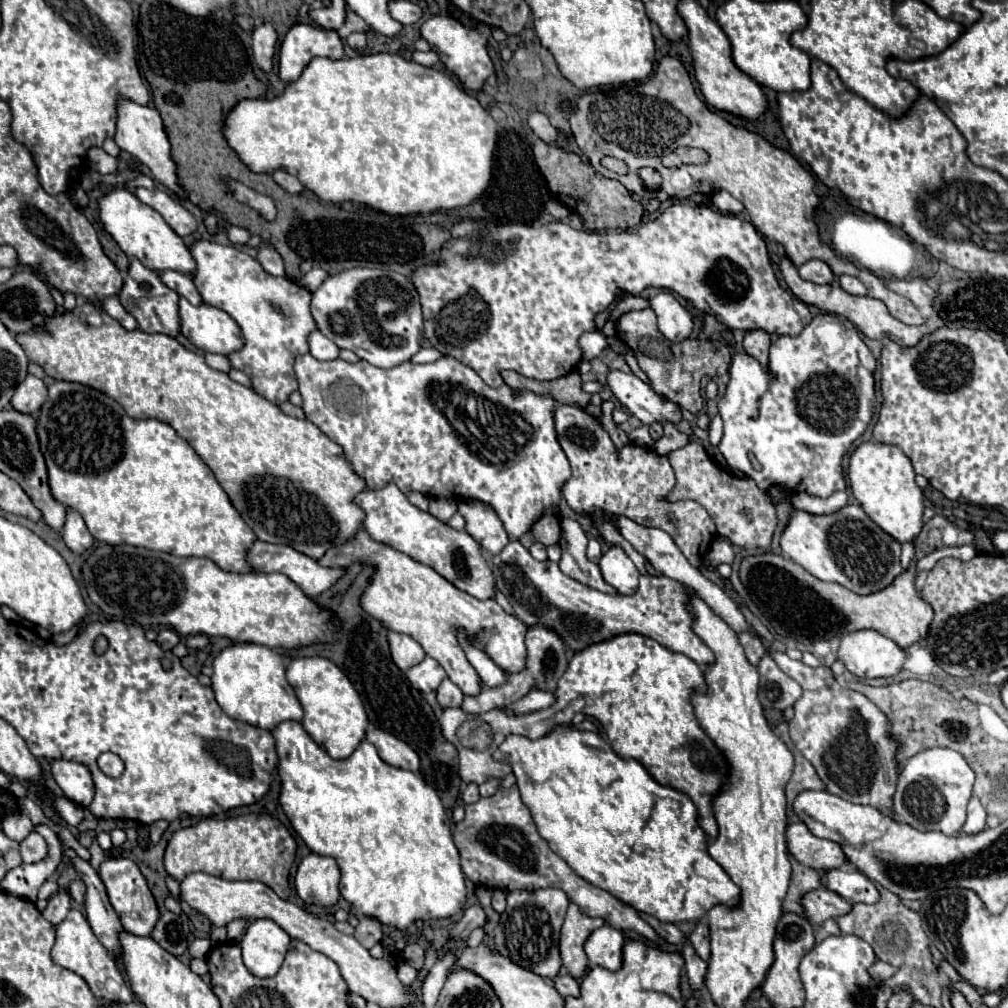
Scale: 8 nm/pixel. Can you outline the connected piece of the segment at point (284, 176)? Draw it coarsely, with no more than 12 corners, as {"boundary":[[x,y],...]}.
{"boundary":[[275,171],[275,179],[285,191],[301,193],[303,185],[287,171]]}

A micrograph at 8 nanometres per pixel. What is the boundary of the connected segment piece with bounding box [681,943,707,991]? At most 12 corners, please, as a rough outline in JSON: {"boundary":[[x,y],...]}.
{"boundary":[[681,943],[687,977],[693,991],[699,991],[707,963],[695,955],[693,947]]}

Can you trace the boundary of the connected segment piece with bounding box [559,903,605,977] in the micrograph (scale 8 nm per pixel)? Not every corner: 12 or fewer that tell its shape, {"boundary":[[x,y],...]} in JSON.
{"boundary":[[569,903],[561,929],[561,961],[573,977],[589,963],[583,943],[601,925]]}

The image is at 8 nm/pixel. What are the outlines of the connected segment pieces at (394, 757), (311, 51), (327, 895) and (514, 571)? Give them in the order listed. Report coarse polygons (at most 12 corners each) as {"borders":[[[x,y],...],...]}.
{"borders":[[[373,729],[367,741],[399,769],[419,771],[419,755],[395,735]],[[293,25],[279,49],[279,77],[299,79],[313,57],[341,59],[335,31]],[[309,853],[295,875],[307,905],[331,907],[339,899],[333,857]],[[519,541],[491,559],[525,625],[555,627],[571,653],[641,633],[699,667],[685,585],[641,575],[605,595],[533,559]]]}

